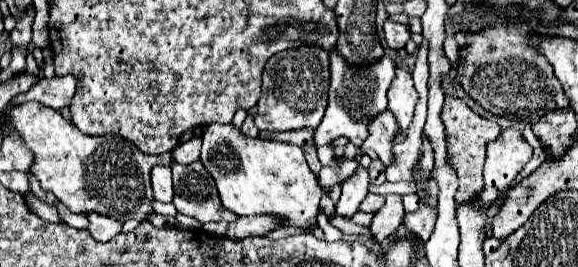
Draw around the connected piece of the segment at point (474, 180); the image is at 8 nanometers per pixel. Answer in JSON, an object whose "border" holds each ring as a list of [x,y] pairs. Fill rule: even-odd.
{"border":[[[445,97],[441,117],[445,123],[447,137],[449,137],[449,161],[453,161],[453,167],[457,169],[457,177],[459,177],[459,189],[457,189],[455,201],[461,203],[461,201],[467,201],[469,197],[481,193],[486,147],[488,143],[498,137],[501,128],[496,122],[479,117],[461,99],[453,99],[453,97]]]}

